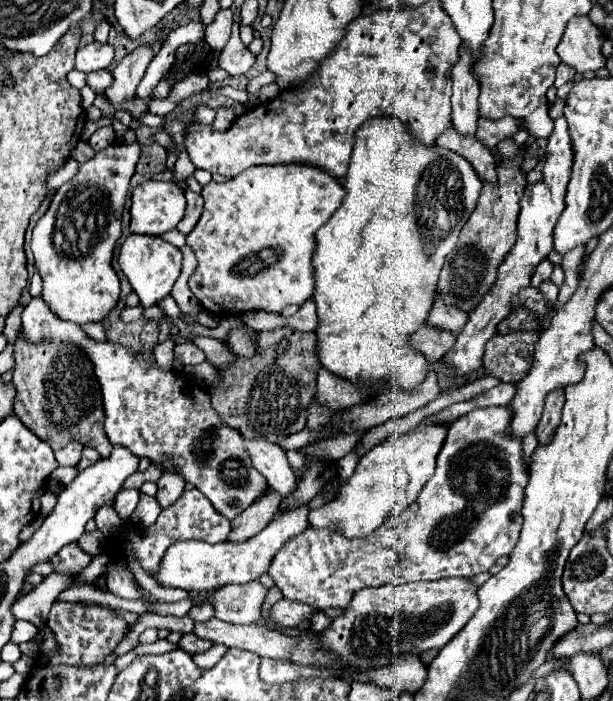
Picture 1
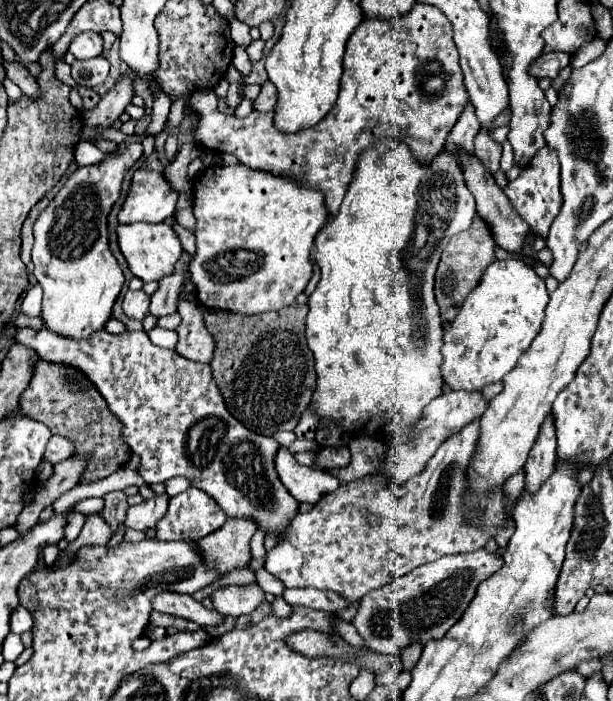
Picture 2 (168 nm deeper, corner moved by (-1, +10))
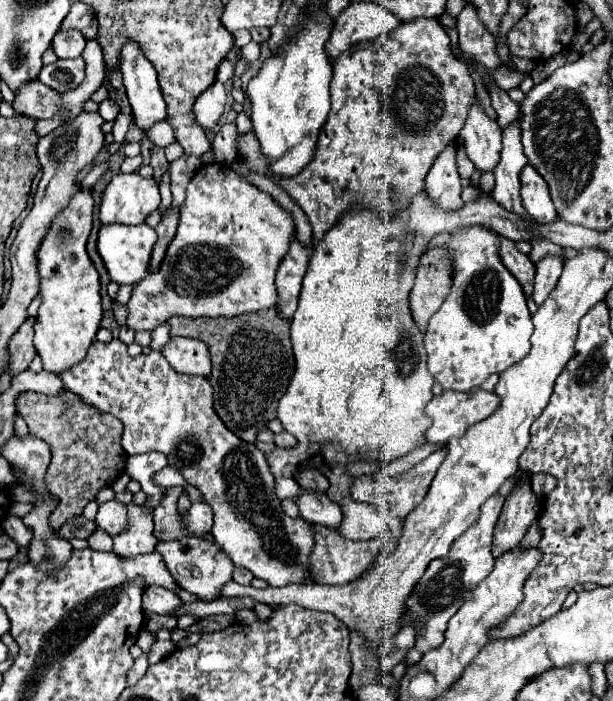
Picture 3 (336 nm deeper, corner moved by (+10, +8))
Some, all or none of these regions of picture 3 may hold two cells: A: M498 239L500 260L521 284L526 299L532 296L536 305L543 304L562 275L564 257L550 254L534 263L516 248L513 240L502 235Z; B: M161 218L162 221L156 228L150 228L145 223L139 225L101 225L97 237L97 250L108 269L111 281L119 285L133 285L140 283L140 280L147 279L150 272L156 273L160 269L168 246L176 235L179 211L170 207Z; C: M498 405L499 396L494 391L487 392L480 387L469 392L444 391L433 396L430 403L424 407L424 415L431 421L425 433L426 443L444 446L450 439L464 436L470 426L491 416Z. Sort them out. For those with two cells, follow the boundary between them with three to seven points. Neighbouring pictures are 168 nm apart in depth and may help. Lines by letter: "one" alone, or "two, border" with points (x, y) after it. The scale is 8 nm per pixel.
A: two, border (535, 263), (533, 279), (531, 295)
B: two, border (155, 228), (157, 238), (149, 259), (148, 269), (150, 271)
C: one

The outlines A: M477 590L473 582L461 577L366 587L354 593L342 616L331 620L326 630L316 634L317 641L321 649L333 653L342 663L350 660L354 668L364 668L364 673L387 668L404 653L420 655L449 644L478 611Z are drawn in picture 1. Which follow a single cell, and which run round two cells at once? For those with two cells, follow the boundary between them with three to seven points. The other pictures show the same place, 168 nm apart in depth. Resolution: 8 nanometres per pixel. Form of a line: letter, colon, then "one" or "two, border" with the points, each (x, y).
A: one

